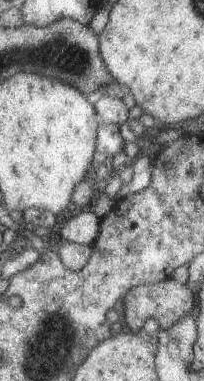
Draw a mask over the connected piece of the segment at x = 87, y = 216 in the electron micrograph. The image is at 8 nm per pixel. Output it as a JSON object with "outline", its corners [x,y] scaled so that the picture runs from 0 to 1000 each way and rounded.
{"outline":[[[407,556],[353,570],[299,601],[294,614],[309,633],[456,643],[485,617],[495,572],[461,556]]]}

